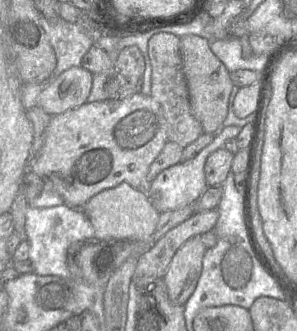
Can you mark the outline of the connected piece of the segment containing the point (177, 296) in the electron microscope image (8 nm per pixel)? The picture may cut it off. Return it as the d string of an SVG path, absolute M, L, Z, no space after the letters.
M200 236L187 240L174 254L163 277L172 303L184 305L193 294L202 271L207 247Z

